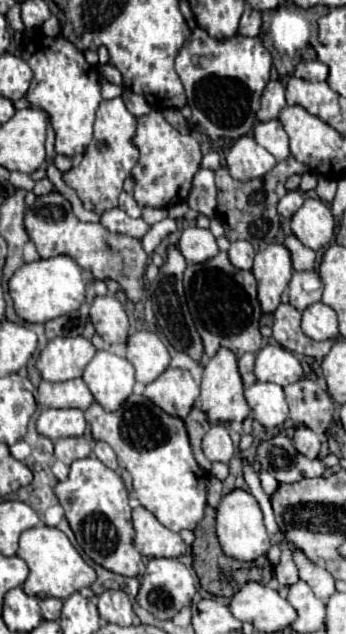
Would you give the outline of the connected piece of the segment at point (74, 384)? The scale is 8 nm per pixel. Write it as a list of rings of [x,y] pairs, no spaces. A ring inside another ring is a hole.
[[[83,378],[67,382],[47,382],[39,384],[39,402],[47,408],[79,408],[87,410],[93,404],[93,394],[83,382]]]

